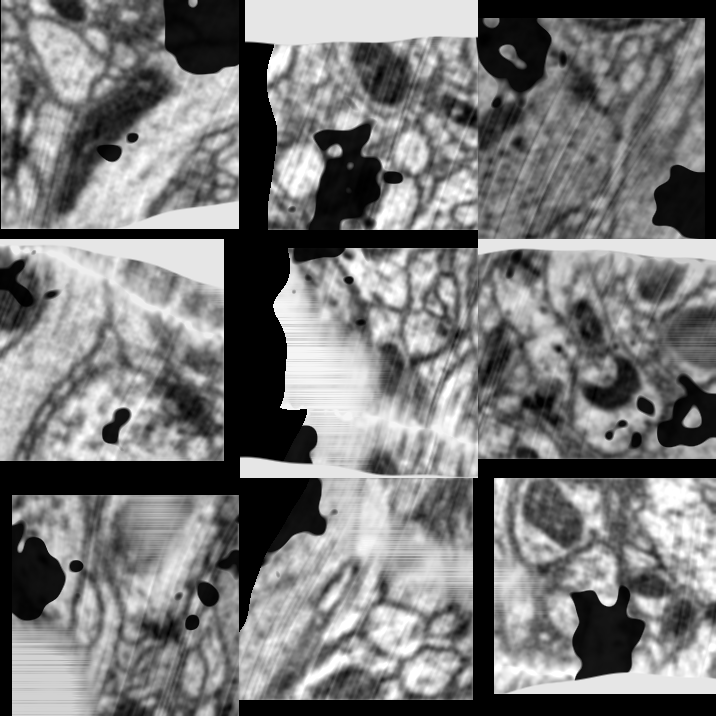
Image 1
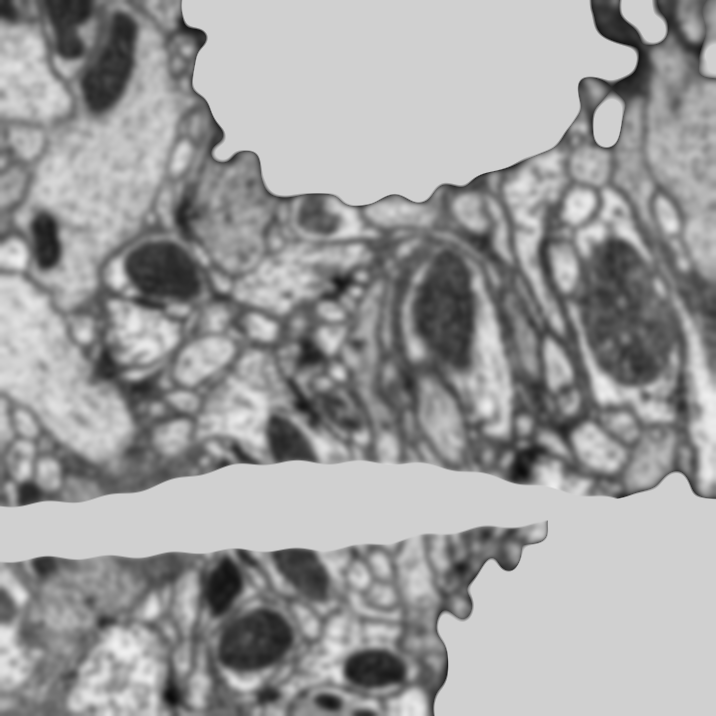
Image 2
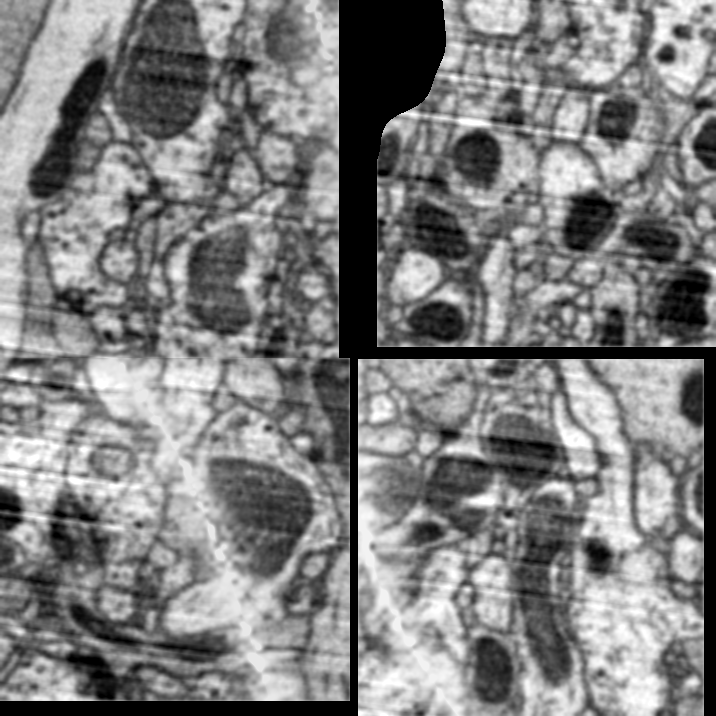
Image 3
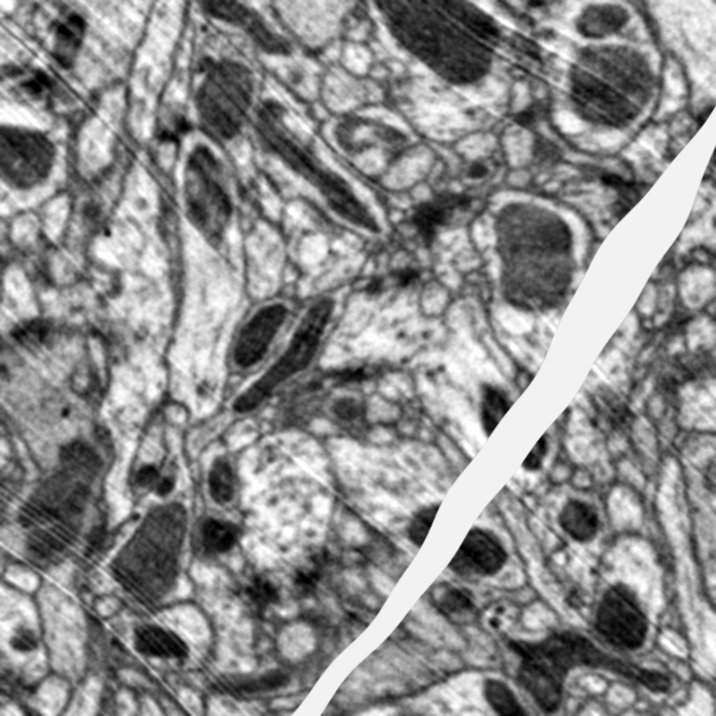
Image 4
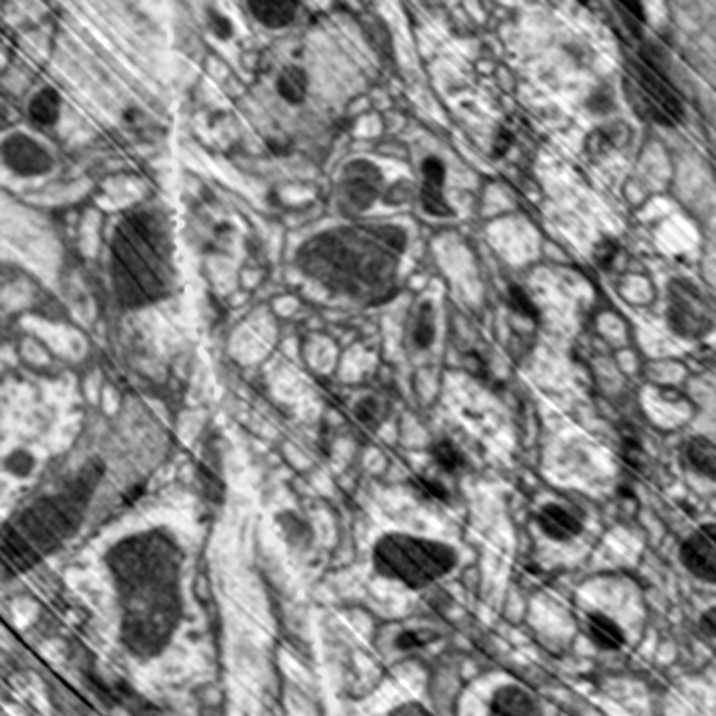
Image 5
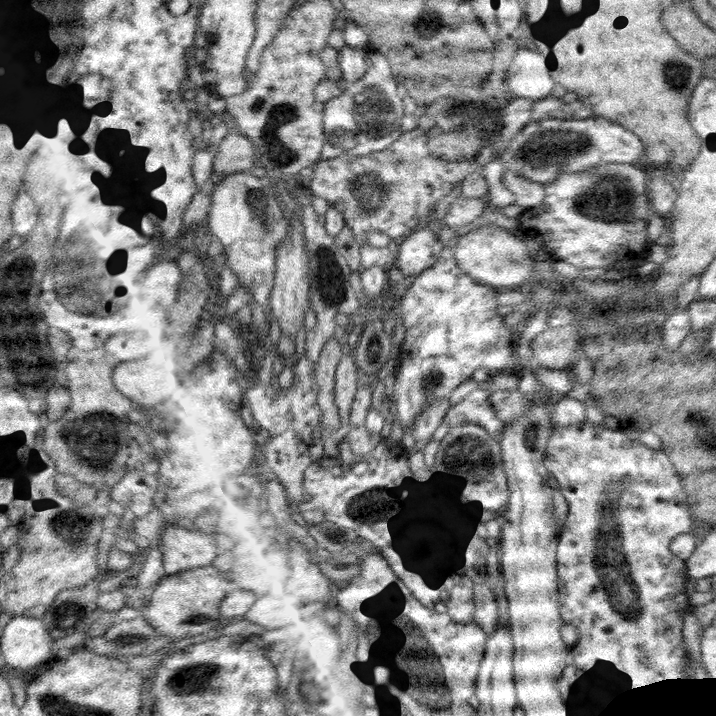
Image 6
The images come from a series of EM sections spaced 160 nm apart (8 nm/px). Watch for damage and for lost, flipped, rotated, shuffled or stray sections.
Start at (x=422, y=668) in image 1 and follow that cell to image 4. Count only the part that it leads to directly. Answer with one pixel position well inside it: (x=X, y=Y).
(x=696, y=286)

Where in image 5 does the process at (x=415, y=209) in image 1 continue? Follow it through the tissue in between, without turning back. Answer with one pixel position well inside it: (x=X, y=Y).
(x=610, y=609)

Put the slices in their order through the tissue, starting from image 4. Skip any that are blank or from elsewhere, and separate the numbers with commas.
4, 3, 5, 6, 2, 1

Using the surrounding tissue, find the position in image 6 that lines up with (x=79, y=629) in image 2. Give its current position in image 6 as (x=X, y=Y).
(x=659, y=436)

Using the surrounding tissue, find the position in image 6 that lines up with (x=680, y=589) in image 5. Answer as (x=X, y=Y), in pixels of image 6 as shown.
(x=113, y=568)

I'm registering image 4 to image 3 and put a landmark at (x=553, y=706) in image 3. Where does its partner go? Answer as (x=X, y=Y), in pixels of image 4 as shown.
(x=198, y=391)

